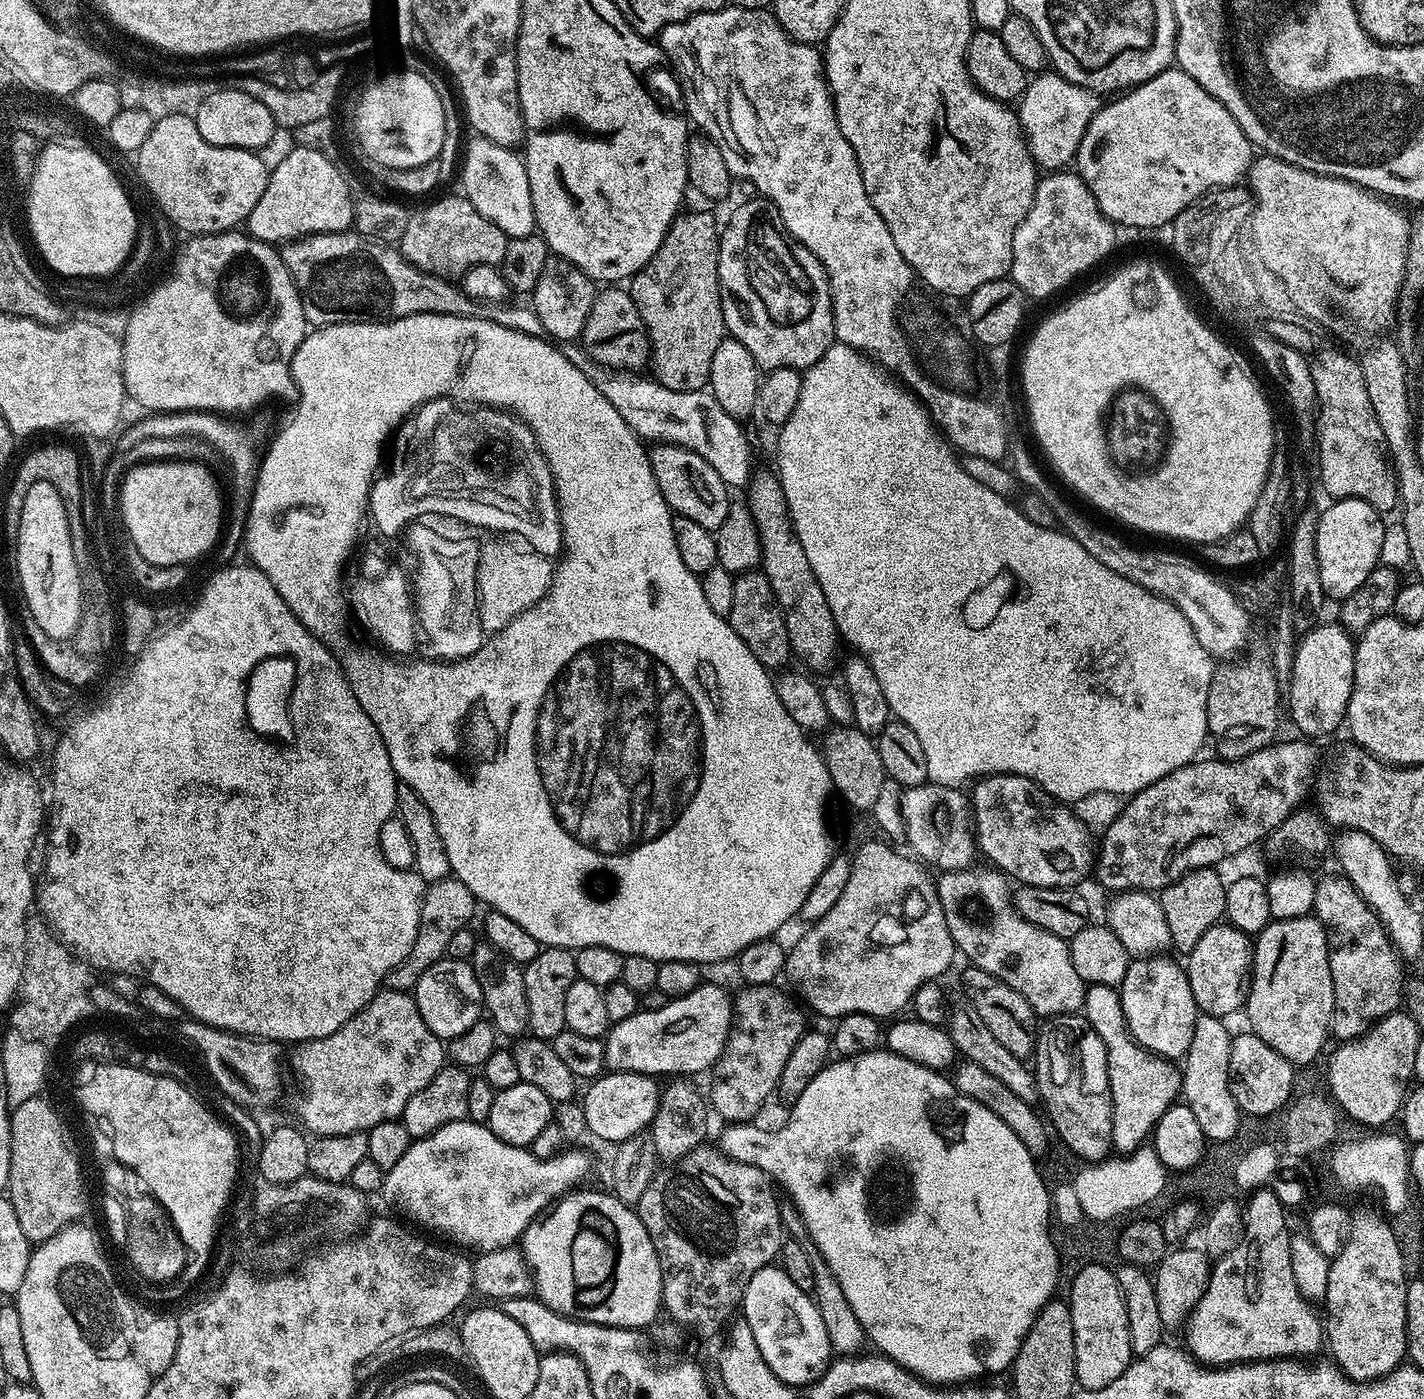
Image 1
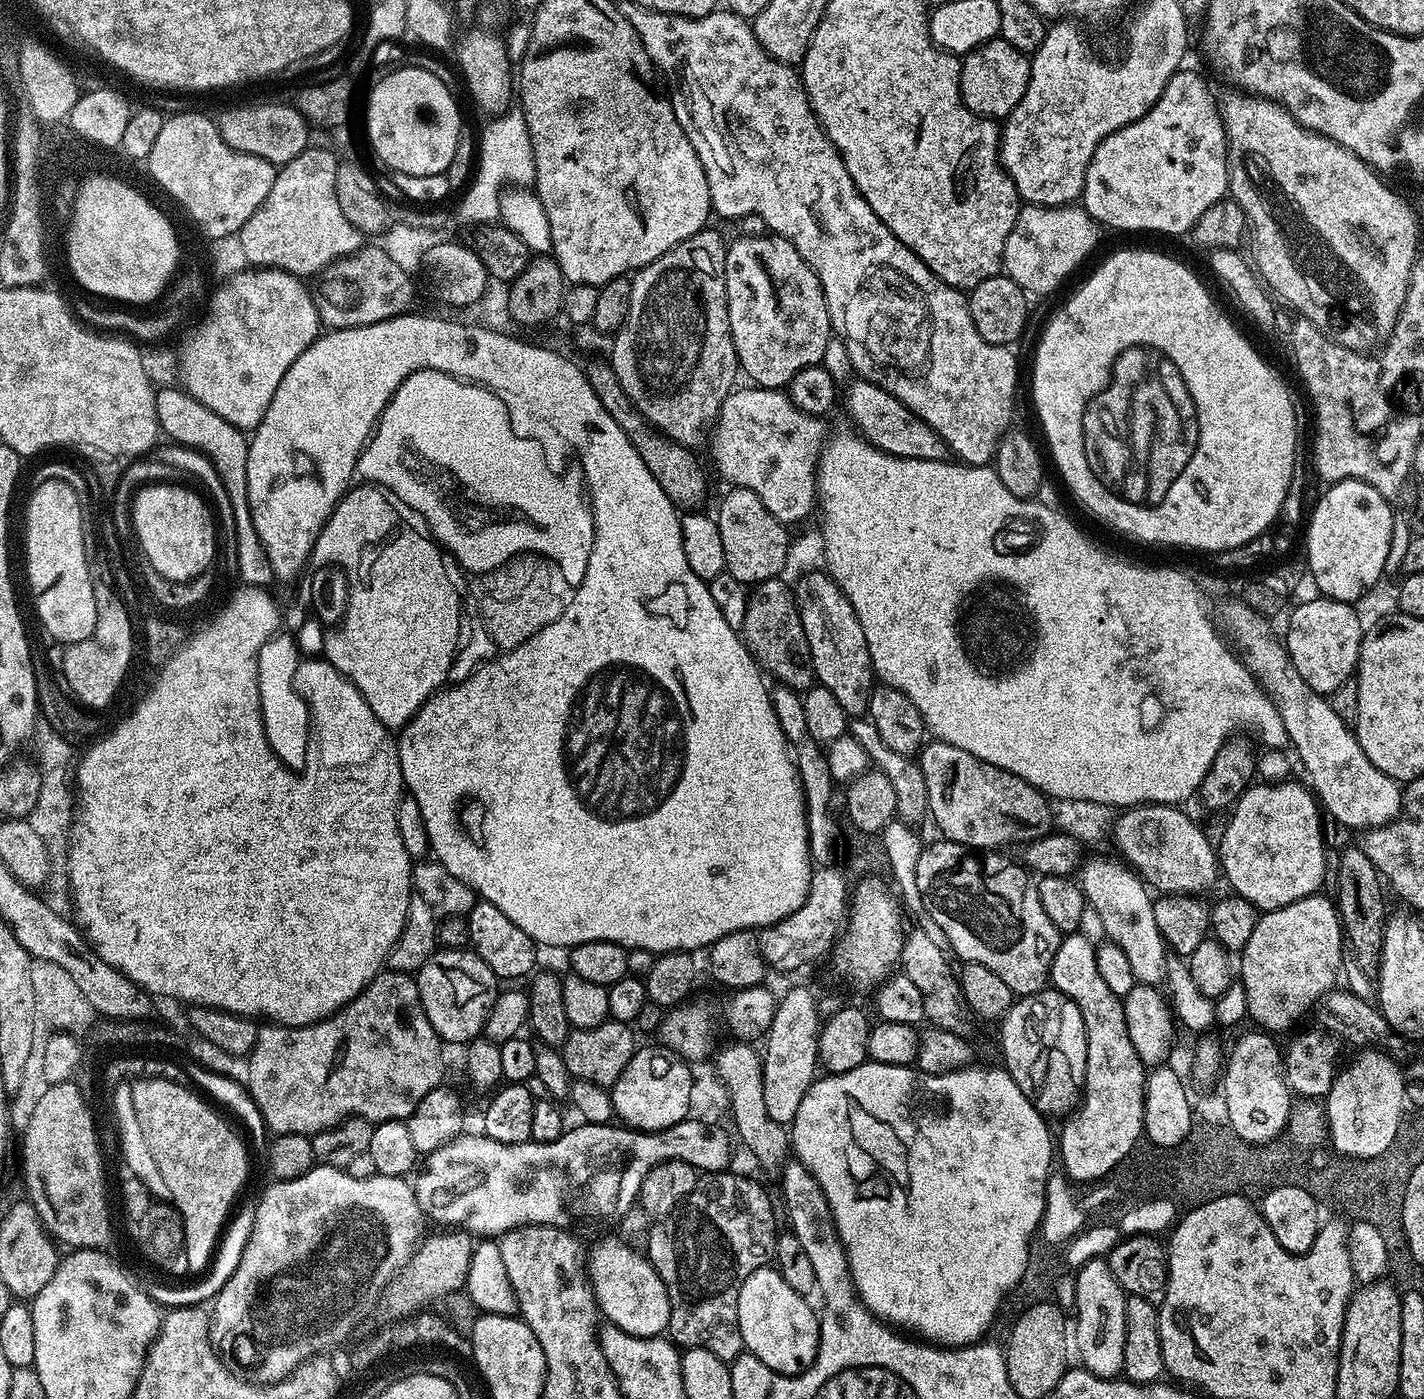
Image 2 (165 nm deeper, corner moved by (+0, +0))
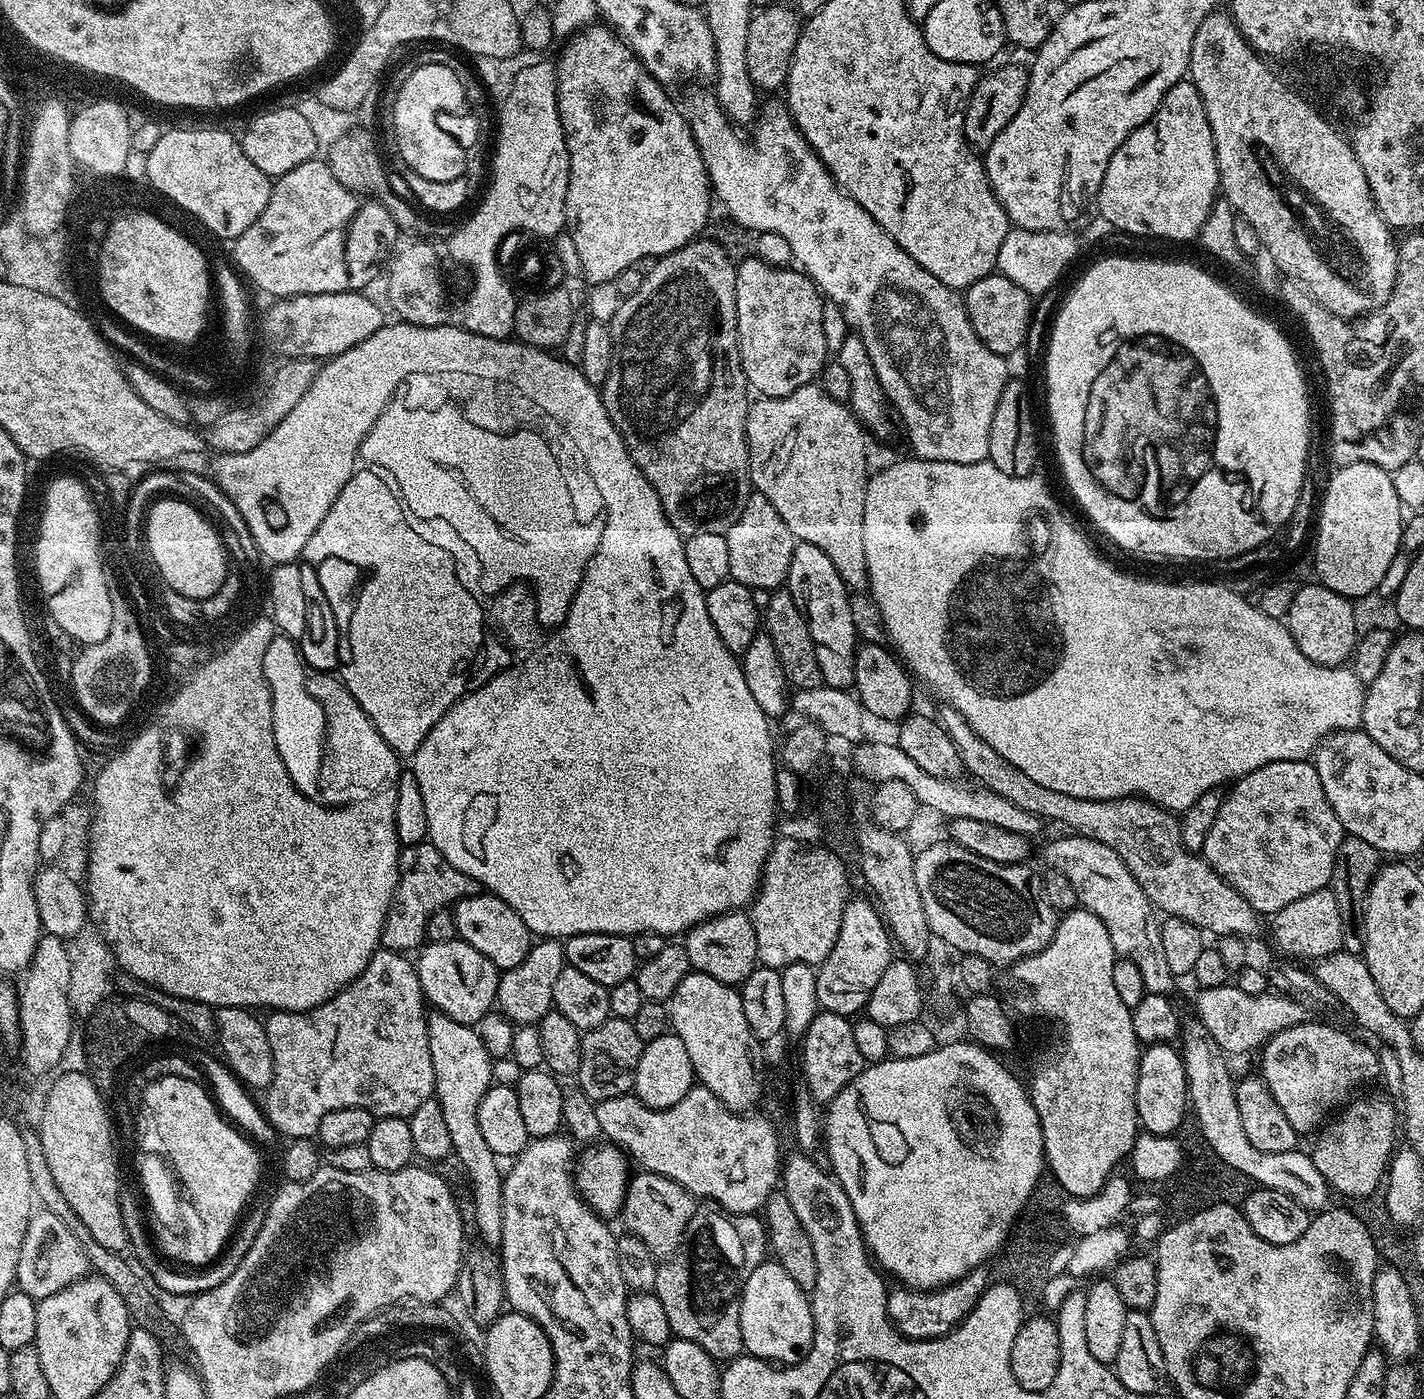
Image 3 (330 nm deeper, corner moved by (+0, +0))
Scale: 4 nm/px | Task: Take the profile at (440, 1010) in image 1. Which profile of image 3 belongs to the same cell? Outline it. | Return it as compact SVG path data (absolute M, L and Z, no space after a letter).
M457 938L450 942L428 944L420 954L420 960L415 961L416 973L424 991L425 1001L435 1011L454 1018L454 1022L473 1026L487 1012L493 1011L500 972L485 956L478 954L474 946Z

